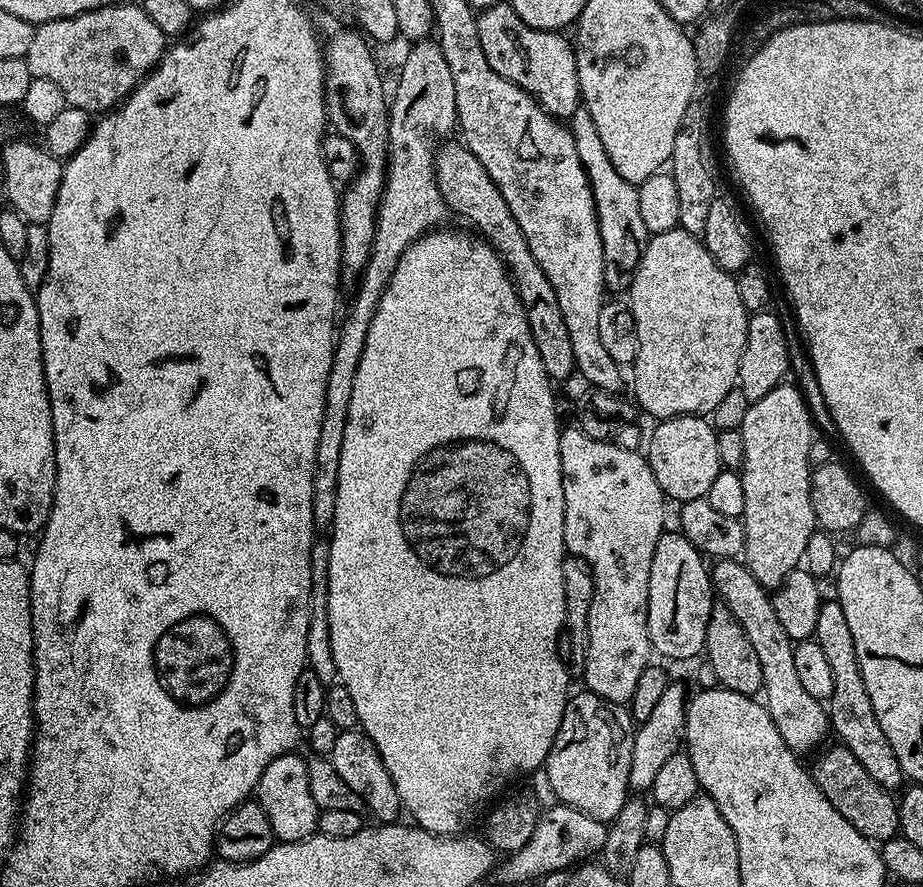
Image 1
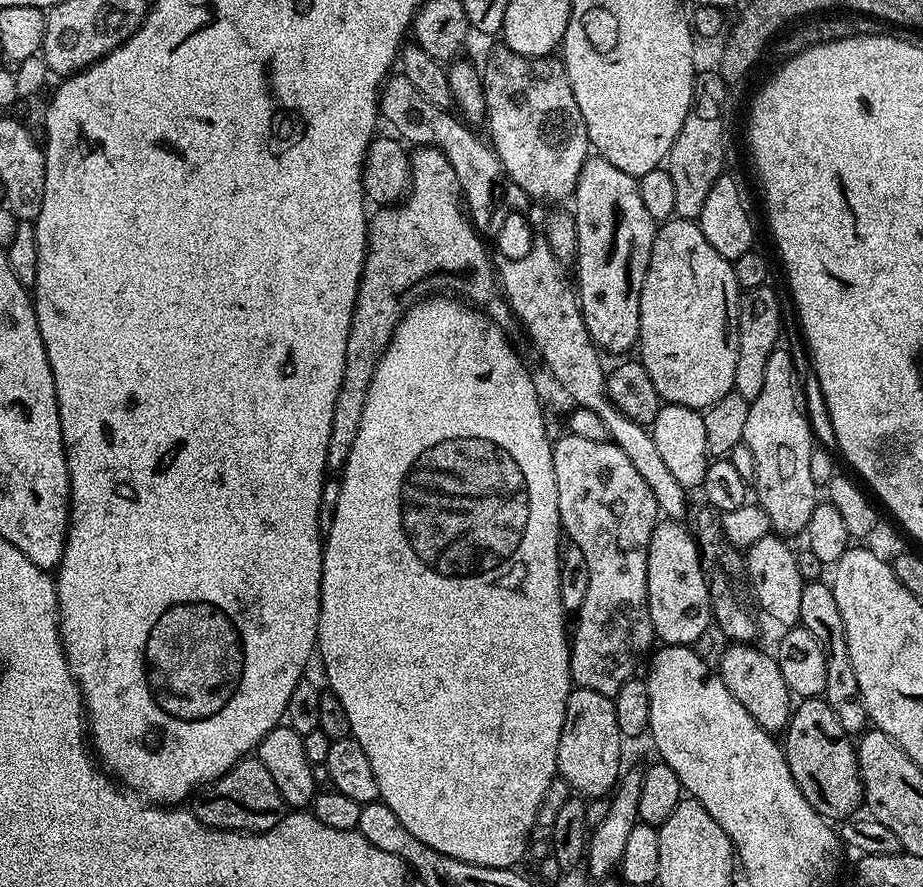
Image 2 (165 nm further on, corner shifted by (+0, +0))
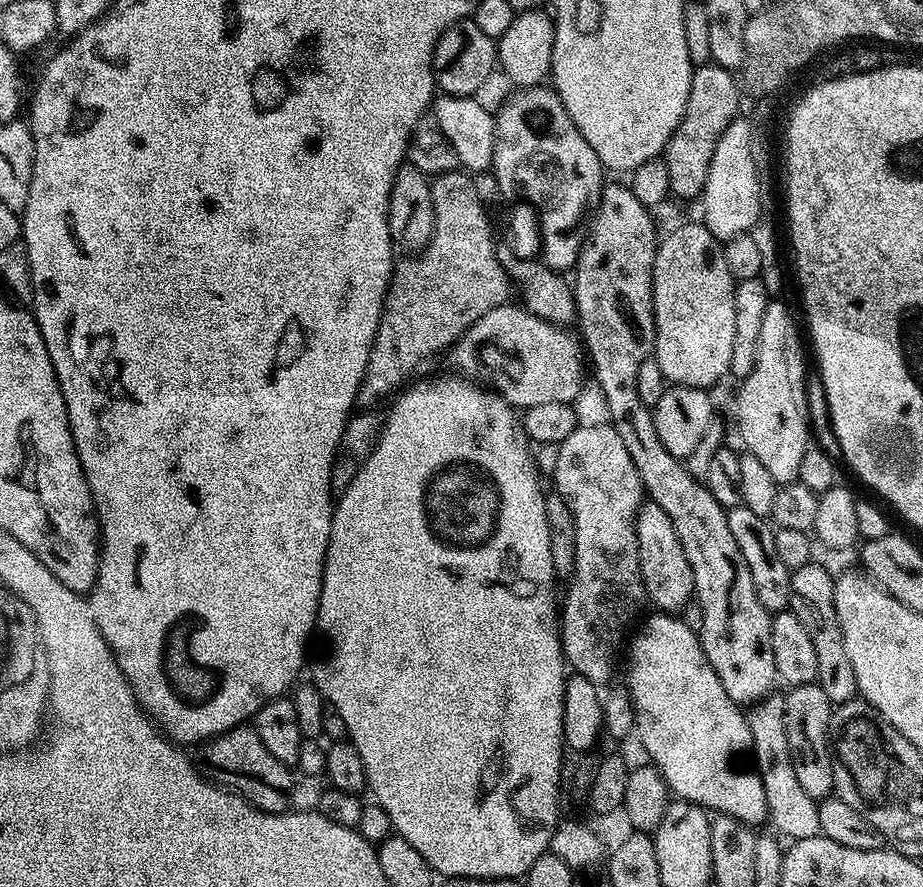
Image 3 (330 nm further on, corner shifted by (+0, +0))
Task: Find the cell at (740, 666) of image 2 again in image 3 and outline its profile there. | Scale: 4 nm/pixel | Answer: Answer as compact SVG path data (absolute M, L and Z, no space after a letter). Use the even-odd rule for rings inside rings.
M773 694L767 700L758 700L747 709L746 715L752 735L751 755L756 756L754 768L759 772L762 786L766 790L768 820L770 824L773 824L771 827L781 837L788 836L789 841L820 835L820 823L818 822L820 805L817 801L810 799L806 790L802 790L798 778L794 775L794 762L790 758L790 742L786 738L784 696Z

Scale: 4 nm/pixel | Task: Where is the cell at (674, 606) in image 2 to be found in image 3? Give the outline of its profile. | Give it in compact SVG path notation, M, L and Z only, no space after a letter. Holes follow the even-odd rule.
M651 502L640 505L636 515L636 533L638 534L638 558L642 566L642 578L648 591L648 600L656 603L661 613L680 614L688 601L693 599L692 571L690 562L686 562L686 550L678 542L678 530L662 506Z

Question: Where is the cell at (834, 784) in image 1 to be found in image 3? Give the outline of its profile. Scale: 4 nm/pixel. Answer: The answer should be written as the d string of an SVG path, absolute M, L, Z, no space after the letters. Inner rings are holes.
M798 684L787 689L784 696L786 738L790 742L790 758L794 762L794 775L814 801L828 799L834 792L832 747L828 745L828 731L833 705L819 684Z

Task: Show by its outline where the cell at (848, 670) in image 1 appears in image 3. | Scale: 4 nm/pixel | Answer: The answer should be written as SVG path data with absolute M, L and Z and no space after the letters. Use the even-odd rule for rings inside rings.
M813 562L795 569L792 572L790 590L792 603L790 610L806 626L806 634L810 634L810 643L816 651L818 674L816 683L830 698L833 706L845 704L847 700L857 699L858 678L854 678L854 662L846 655L846 642L842 638L842 626L838 622L838 610L834 606L834 590L836 581L833 573L828 573L819 562Z

